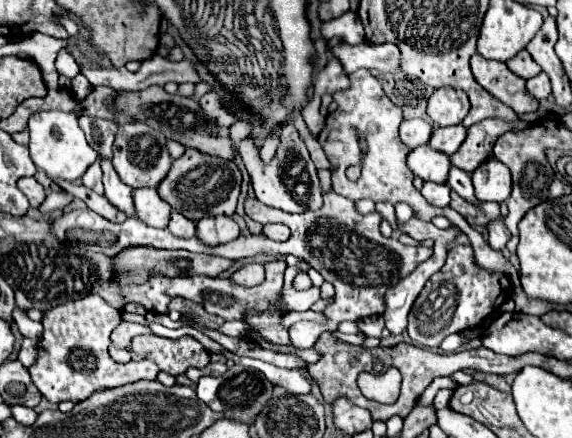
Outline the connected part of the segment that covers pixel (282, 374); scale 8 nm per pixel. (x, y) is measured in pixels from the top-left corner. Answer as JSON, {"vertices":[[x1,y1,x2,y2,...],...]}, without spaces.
{"vertices":[[221,348,221,354,227,360,233,360,235,364,239,364,245,368,261,370,261,373,266,378,269,378,270,382,283,387,289,394,305,394,305,392,311,392,311,380,307,380,299,370,279,368,259,359,238,356,229,352,227,348]]}

